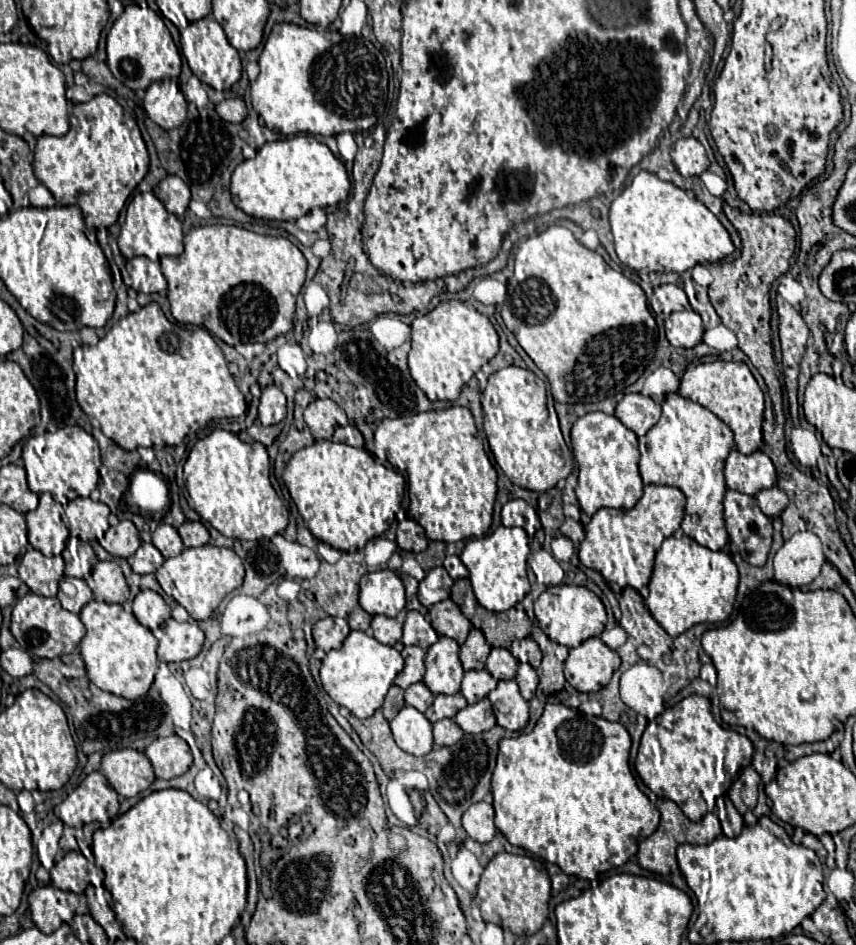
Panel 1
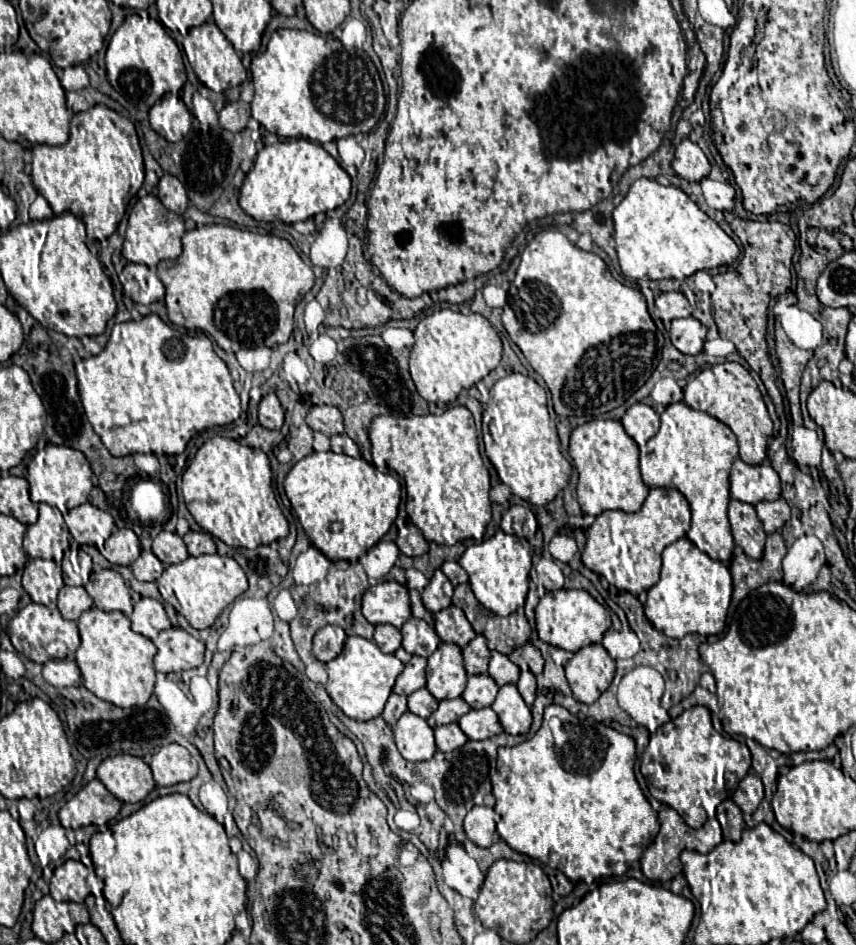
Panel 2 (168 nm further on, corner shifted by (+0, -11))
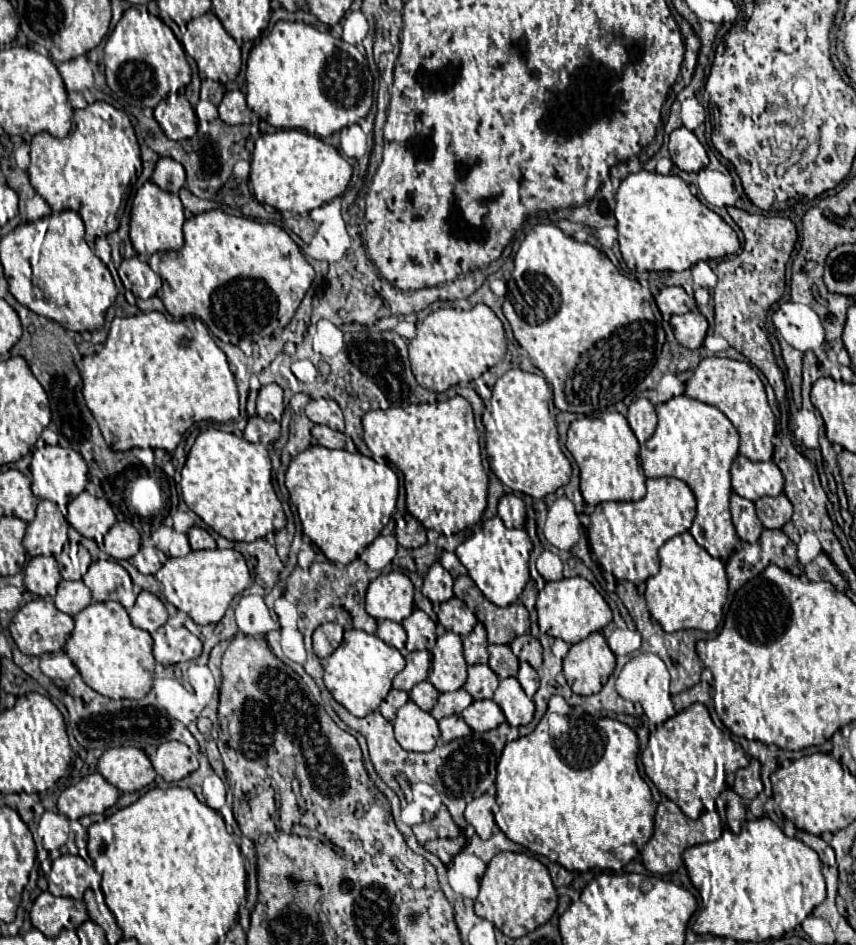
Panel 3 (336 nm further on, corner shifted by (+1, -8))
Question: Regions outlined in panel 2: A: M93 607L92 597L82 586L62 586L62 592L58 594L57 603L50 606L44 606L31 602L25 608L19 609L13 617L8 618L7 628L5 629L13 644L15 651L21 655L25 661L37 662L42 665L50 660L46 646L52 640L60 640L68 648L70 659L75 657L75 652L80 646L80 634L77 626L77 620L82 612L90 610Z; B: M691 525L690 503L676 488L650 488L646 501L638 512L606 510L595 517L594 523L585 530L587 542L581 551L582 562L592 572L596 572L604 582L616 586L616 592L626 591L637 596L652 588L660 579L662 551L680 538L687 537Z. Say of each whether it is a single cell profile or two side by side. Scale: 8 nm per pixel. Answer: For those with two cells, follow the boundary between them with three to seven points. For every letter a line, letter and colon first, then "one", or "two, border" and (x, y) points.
A: two, border (57, 603), (56, 607), (63, 617), (76, 621)
B: one

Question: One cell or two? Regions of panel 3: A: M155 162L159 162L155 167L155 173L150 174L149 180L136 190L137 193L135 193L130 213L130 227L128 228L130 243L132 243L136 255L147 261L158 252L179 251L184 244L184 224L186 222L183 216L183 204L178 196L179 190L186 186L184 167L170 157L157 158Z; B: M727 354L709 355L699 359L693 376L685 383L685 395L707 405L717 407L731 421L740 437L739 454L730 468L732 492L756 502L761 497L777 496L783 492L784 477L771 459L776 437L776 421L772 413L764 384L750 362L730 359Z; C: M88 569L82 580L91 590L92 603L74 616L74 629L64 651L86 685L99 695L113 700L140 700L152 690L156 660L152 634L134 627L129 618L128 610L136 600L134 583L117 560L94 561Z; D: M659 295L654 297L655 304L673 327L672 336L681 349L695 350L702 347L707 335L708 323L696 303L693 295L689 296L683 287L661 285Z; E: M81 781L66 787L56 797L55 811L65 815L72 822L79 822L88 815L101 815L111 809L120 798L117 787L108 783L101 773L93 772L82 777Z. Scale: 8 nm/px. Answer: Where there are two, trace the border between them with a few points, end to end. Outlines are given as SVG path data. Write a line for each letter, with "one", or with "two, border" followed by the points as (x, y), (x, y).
A: two, border (149, 180), (152, 180), (162, 190), (177, 195)
B: two, border (739, 454), (744, 454), (749, 459), (755, 461), (770, 460)
C: two, border (92, 602), (114, 600), (127, 610)
D: two, border (699, 309), (672, 314), (668, 318)
E: one

